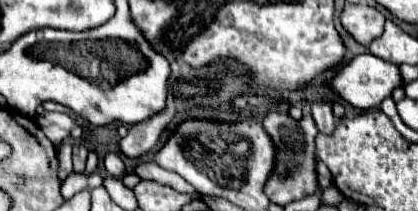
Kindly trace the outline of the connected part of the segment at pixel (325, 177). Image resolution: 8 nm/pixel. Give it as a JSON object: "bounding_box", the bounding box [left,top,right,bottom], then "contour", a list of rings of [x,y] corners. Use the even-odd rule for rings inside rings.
{"bounding_box":[316,159,333,189],"contour":[[[317,159],[316,163],[316,172],[318,184],[320,187],[322,187],[322,189],[325,189],[333,184],[333,178],[329,169],[319,159]]]}

